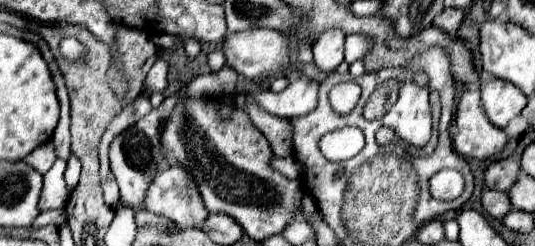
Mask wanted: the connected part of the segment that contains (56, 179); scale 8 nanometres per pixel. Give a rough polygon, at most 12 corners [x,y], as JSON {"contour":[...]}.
{"contour":[[57,159],[43,177],[39,211],[65,207],[67,163]]}

